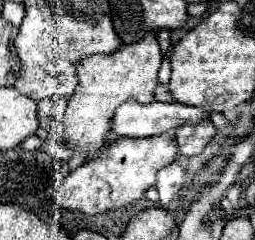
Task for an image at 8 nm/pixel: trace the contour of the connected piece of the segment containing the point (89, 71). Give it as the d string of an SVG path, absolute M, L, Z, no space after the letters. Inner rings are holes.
M152 31L144 35L144 39L136 43L122 43L112 55L90 55L76 63L78 87L76 93L70 95L66 115L62 119L64 139L72 149L84 151L86 157L96 157L102 145L106 143L106 135L110 131L110 119L116 107L128 99L136 99L140 103L154 101L154 87L158 85L158 69L162 63L162 51L158 43L158 33Z

